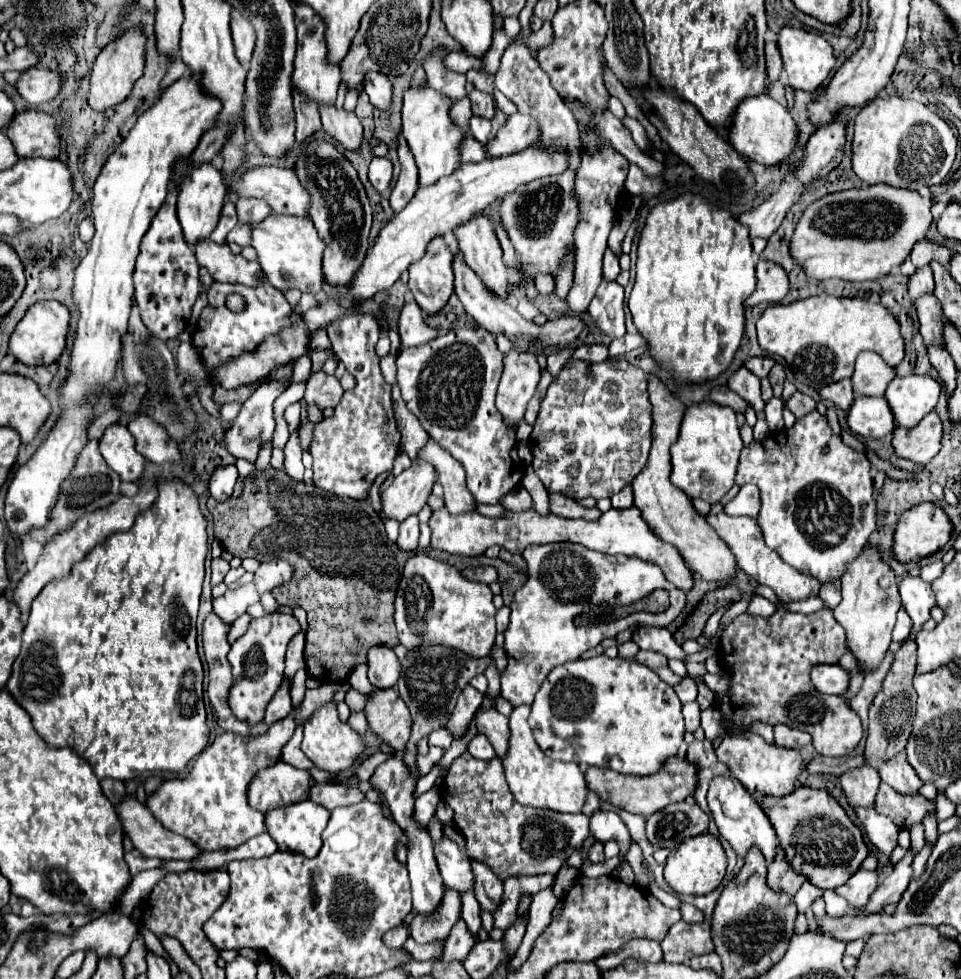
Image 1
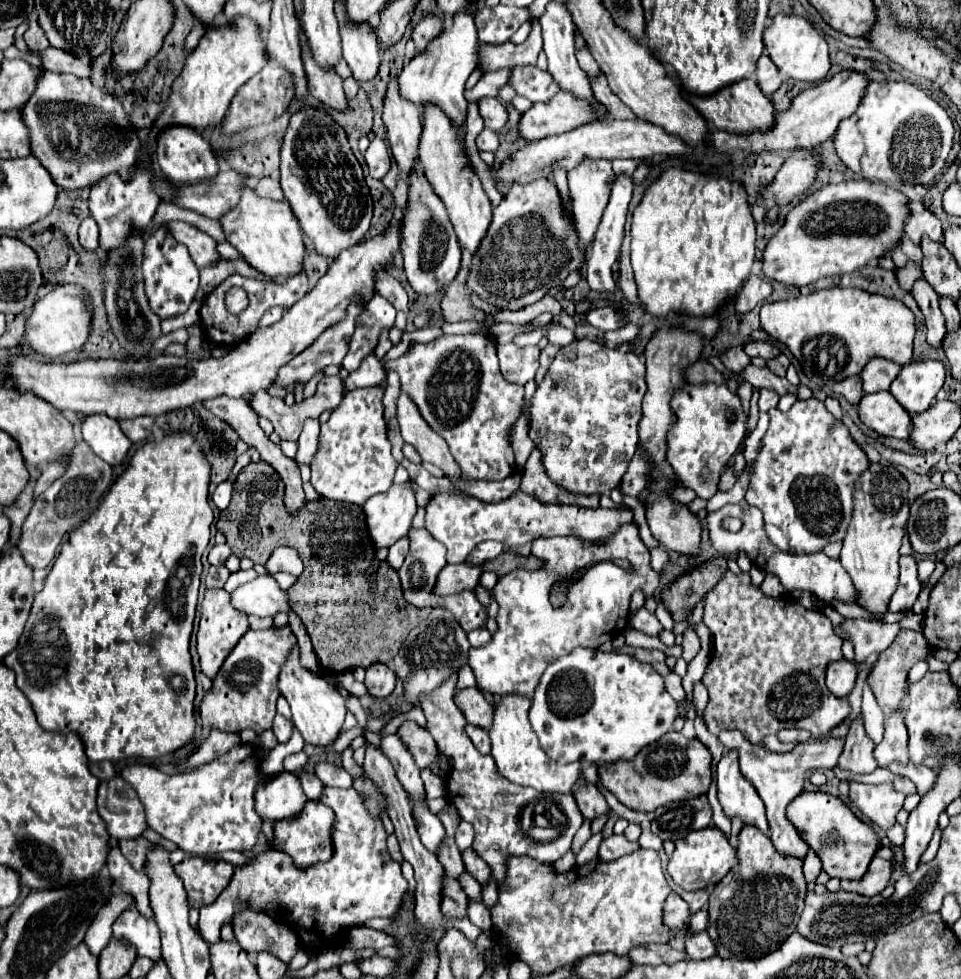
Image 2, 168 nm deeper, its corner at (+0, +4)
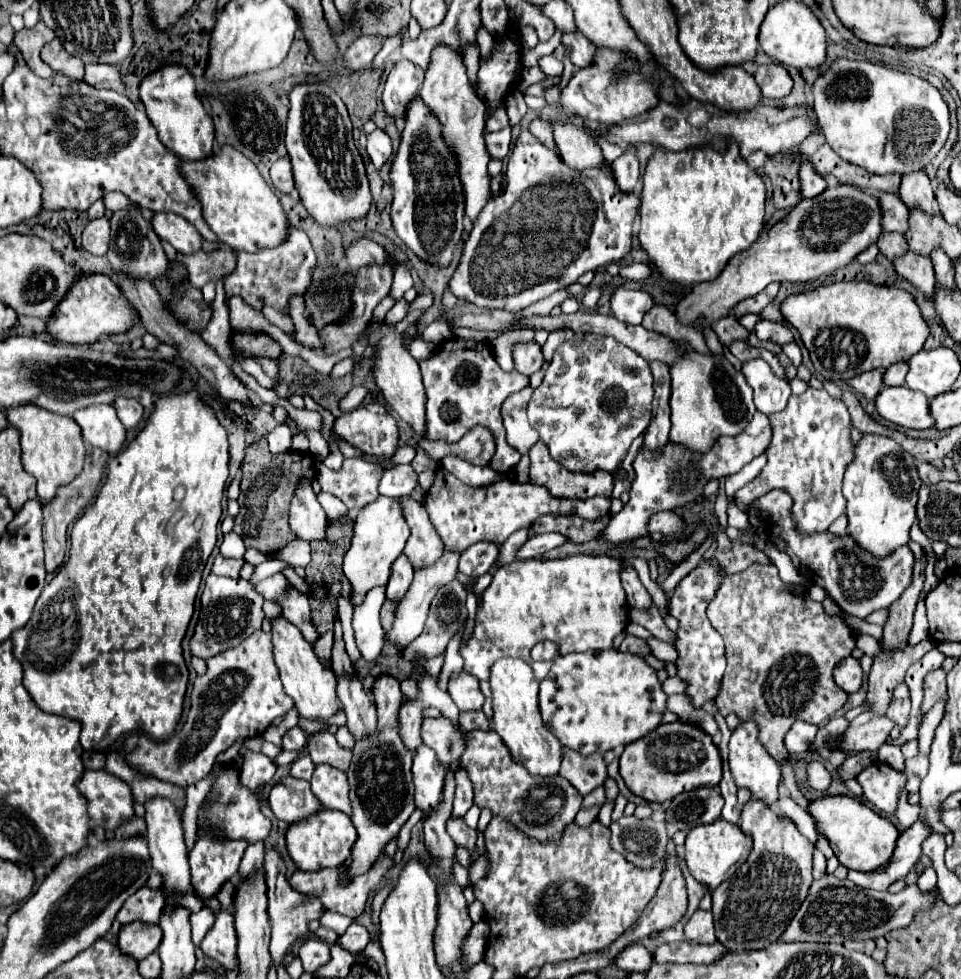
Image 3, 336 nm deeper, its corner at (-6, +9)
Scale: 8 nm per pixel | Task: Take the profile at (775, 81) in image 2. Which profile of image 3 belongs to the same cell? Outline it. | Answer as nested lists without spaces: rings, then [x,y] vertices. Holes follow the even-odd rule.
[[[775,62],[761,64],[755,74],[755,80],[765,98],[785,98],[793,88],[793,80],[785,66]]]

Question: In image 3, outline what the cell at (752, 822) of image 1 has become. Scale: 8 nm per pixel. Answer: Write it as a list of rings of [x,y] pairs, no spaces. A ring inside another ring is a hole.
[[[753,722],[739,724],[729,740],[729,770],[733,774],[733,780],[737,788],[747,788],[751,792],[751,798],[763,800],[767,806],[773,806],[779,798],[777,786],[781,780],[781,766],[761,748],[757,740],[757,726]]]

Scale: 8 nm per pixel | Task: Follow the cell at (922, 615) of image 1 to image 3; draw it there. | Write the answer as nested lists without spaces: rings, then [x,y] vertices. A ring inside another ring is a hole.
[[[769,492],[759,500],[751,502],[747,510],[757,508],[769,514],[769,518],[765,520],[765,530],[773,546],[791,558],[793,566],[799,570],[801,576],[823,586],[825,592],[849,614],[857,618],[867,618],[873,610],[889,608],[913,582],[915,558],[909,546],[897,548],[897,552],[893,552],[893,556],[885,560],[873,560],[873,556],[857,548],[849,534],[843,538],[837,538],[831,532],[821,532],[821,536],[797,536],[793,520],[789,516],[791,502],[793,500],[787,492]]]

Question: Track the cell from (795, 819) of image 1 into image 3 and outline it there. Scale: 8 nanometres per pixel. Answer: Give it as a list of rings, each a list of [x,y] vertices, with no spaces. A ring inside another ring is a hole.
[[[823,796],[823,798],[811,800],[807,806],[807,812],[815,820],[817,830],[829,840],[839,862],[849,870],[873,872],[881,868],[893,854],[895,840],[899,836],[897,828],[887,818],[875,814],[869,806],[861,804],[857,798]]]

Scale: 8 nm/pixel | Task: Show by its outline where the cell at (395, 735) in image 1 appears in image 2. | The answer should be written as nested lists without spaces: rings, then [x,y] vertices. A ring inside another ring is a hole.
[[[405,721],[397,733],[401,735],[403,743],[407,743],[409,751],[415,757],[415,763],[421,769],[425,769],[425,767],[431,769],[431,765],[437,761],[439,749],[435,745],[435,739],[429,735],[429,731],[413,721]]]

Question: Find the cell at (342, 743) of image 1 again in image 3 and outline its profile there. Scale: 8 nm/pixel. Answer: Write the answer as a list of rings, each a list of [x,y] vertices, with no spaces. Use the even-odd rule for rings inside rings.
[[[277,616],[273,620],[271,634],[273,634],[273,654],[281,672],[283,688],[293,698],[301,718],[313,722],[327,722],[331,716],[335,716],[341,710],[337,700],[337,676],[333,674],[333,670],[323,668],[311,644],[303,638],[301,630],[289,624],[289,620],[285,620],[283,616]]]

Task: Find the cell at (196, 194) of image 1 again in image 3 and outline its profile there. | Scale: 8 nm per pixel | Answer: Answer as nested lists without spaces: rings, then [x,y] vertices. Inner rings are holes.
[[[169,66],[161,68],[161,72],[153,72],[153,76],[147,76],[141,82],[139,96],[165,148],[169,148],[183,160],[203,160],[213,156],[213,140],[215,140],[213,120],[205,112],[201,100],[197,98],[193,76],[189,76],[185,68]]]

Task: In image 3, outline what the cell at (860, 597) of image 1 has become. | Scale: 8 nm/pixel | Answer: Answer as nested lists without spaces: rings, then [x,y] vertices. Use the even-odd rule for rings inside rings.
[[[865,434],[855,448],[855,460],[849,464],[843,480],[849,518],[847,530],[859,548],[875,558],[887,558],[899,546],[909,542],[909,530],[915,524],[915,504],[921,480],[915,460],[897,442],[885,436]]]

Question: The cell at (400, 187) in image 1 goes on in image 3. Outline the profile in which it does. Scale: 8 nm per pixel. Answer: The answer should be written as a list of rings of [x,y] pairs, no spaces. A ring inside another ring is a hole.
[[[399,60],[393,70],[387,76],[385,90],[383,90],[383,104],[385,112],[395,120],[395,118],[405,118],[407,106],[411,100],[419,96],[423,80],[423,70],[409,64],[409,60]]]

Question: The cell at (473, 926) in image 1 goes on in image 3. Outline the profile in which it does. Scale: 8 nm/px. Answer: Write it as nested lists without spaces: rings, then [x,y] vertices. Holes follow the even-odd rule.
[[[463,768],[457,770],[455,780],[457,780],[457,790],[453,800],[453,816],[461,818],[473,806],[473,784],[469,784],[469,778],[465,776]]]

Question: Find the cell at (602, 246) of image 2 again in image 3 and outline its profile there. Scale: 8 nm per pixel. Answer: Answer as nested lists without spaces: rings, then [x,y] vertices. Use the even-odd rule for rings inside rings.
[[[627,150],[623,156],[619,156],[611,164],[611,174],[615,178],[615,184],[621,192],[631,192],[639,180],[639,160],[637,156]]]

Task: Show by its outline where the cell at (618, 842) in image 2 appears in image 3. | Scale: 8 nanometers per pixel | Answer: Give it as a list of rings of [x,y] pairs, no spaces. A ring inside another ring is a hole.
[[[623,816],[611,826],[611,848],[621,852],[629,862],[641,868],[651,868],[665,856],[667,828],[665,820],[637,820],[635,816]]]

